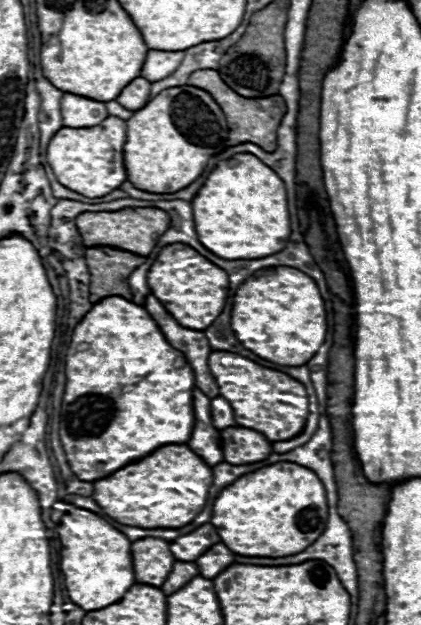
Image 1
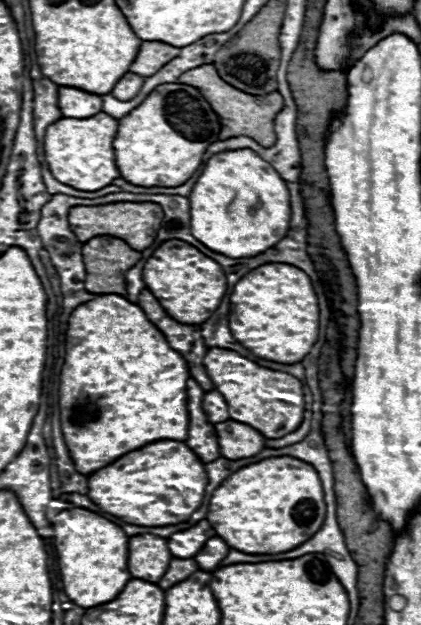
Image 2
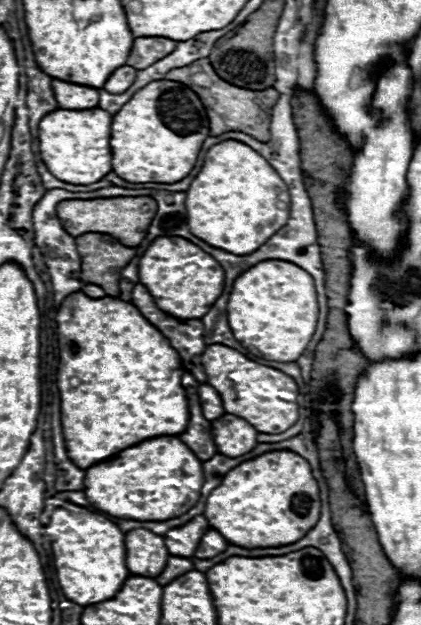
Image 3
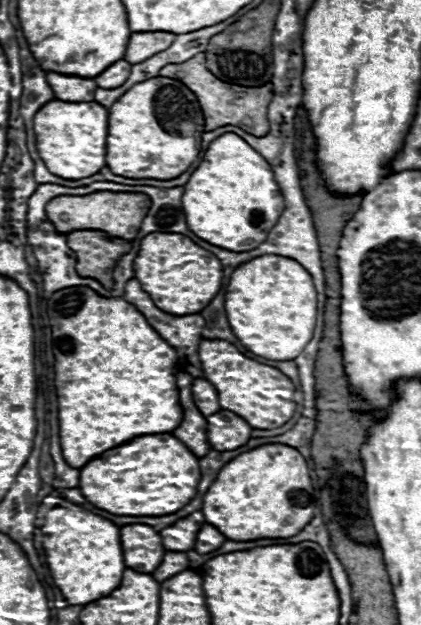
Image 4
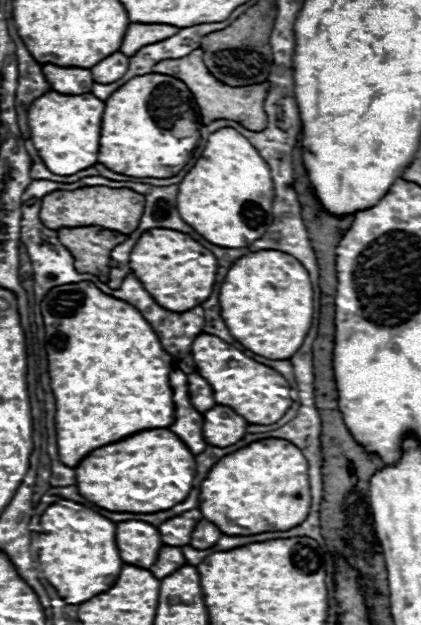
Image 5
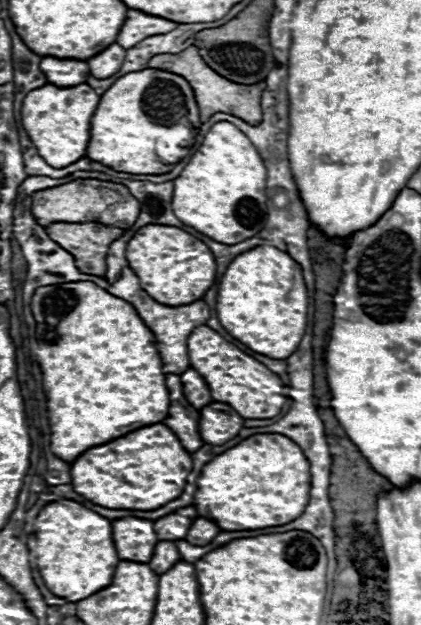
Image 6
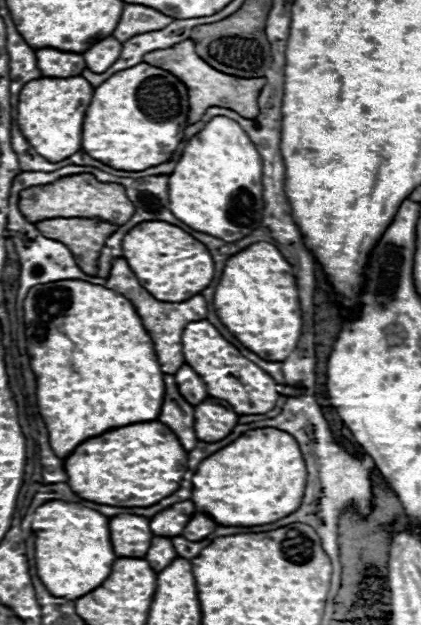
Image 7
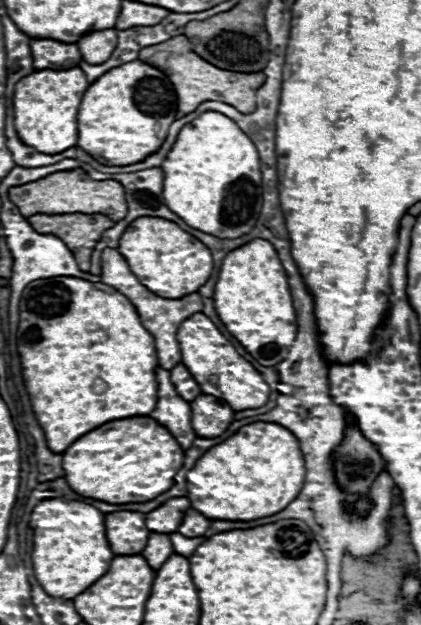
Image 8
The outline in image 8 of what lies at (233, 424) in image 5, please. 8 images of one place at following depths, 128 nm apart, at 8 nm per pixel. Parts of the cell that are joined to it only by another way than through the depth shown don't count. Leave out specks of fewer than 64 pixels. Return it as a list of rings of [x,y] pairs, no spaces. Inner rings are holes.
[[[198,396],[190,402],[192,428],[200,438],[216,438],[234,422],[234,410],[216,396]]]

